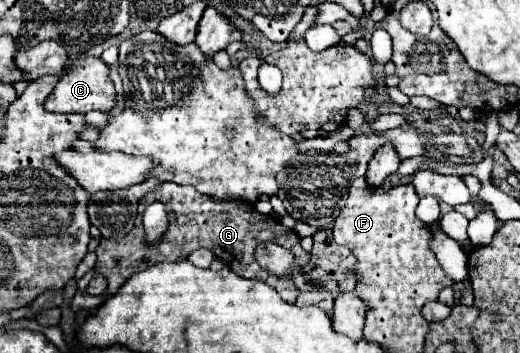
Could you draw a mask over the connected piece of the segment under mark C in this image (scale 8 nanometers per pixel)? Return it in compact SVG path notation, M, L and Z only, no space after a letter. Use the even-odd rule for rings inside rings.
M95 56L73 60L67 72L57 82L55 90L45 100L45 108L49 112L63 112L63 114L65 112L91 112L91 110L109 112L117 104L117 94L113 88L113 80L109 78L109 70L111 68L101 58L95 58Z

